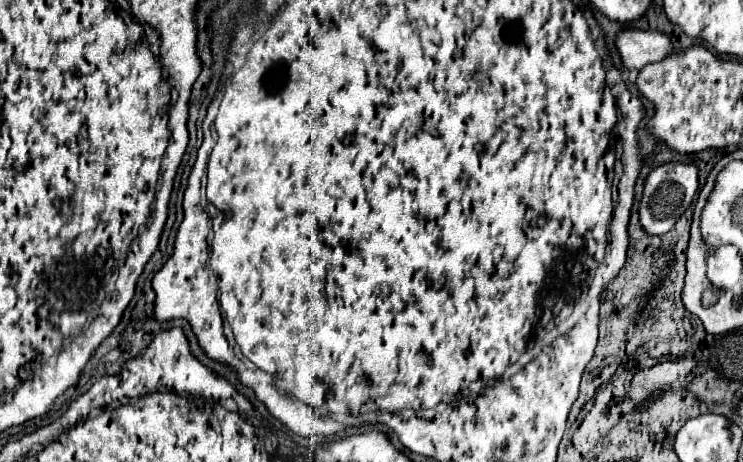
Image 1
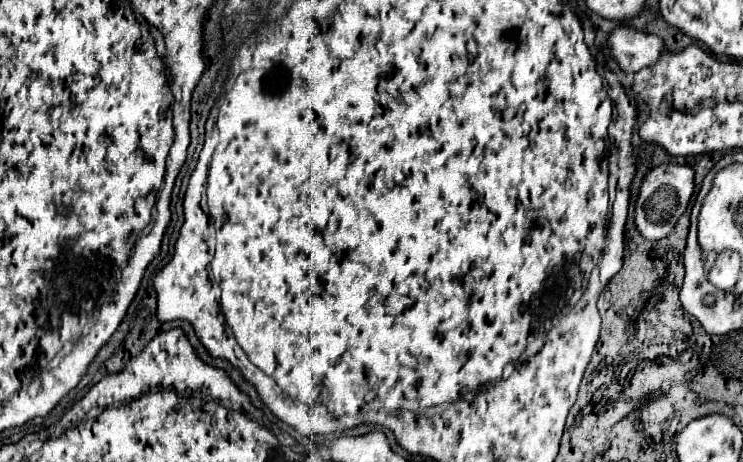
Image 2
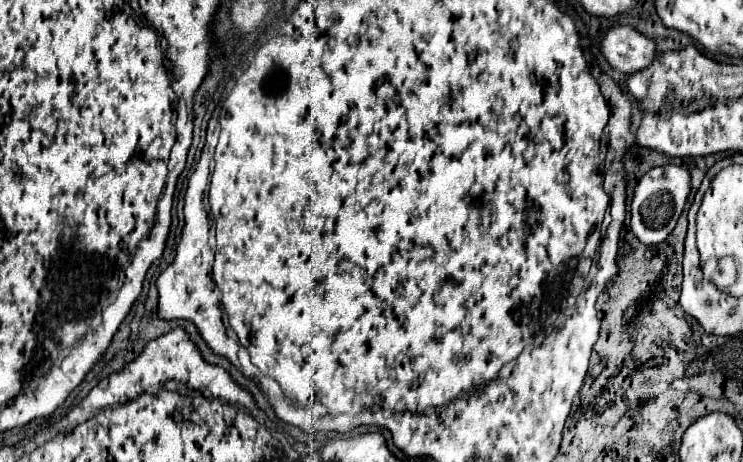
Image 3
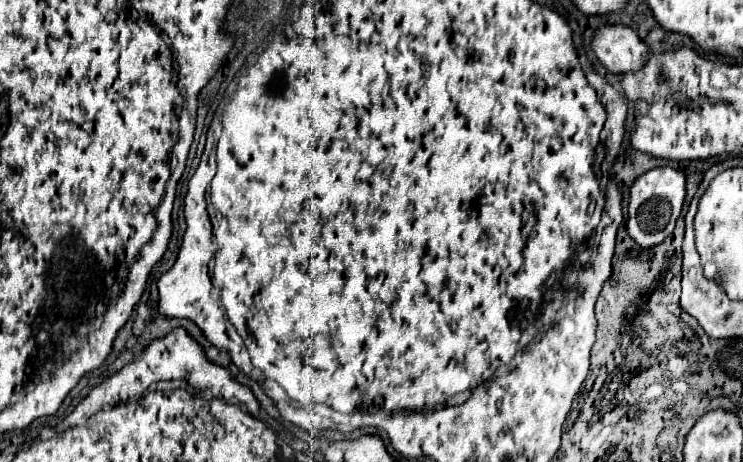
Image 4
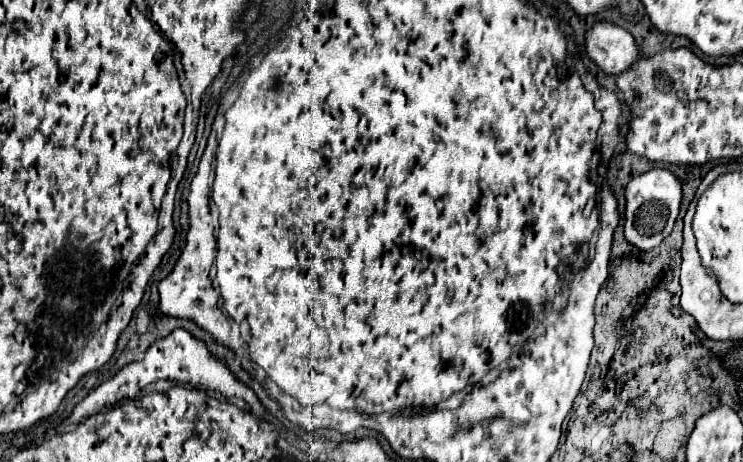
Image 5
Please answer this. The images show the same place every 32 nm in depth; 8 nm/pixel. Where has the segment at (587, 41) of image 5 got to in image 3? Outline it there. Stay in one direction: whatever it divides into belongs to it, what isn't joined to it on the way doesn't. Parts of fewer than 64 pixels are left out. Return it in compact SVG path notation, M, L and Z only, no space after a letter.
M612 26L608 28L598 42L598 52L610 68L632 74L646 68L654 58L654 40L642 36L630 26Z

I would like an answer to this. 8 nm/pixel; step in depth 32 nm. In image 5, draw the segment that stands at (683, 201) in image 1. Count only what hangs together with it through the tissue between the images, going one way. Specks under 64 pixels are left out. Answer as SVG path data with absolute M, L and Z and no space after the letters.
M652 168L646 174L632 178L624 190L626 210L624 210L624 238L630 246L638 248L640 252L648 252L656 248L674 226L674 220L680 210L682 188L678 178L664 168Z

